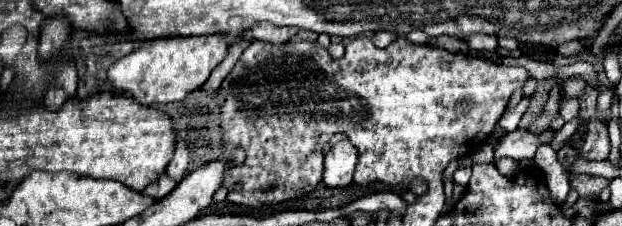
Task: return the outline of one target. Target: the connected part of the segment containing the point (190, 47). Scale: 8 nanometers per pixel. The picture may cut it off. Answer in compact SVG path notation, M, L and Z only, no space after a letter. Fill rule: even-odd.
M208 34L208 36L190 36L190 38L162 38L144 42L132 54L116 60L108 70L108 80L126 90L136 102L150 104L168 104L176 100L184 100L190 92L198 90L212 70L226 58L228 40L224 34Z

